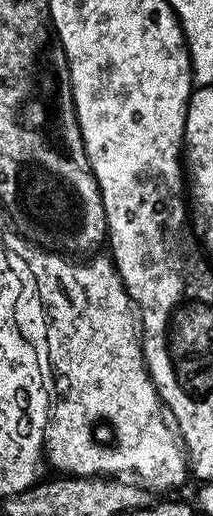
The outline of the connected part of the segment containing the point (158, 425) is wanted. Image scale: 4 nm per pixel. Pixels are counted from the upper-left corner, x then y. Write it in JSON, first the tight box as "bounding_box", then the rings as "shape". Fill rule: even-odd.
{"bounding_box":[23,244,189,492],"shape":[[[27,244],[24,245],[24,247],[25,248],[23,250],[23,262],[25,265],[27,265],[28,272],[31,273],[33,277],[35,277],[35,286],[37,289],[39,289],[39,298],[41,301],[43,301],[43,310],[45,313],[47,313],[47,356],[45,352],[45,358],[46,361],[47,358],[49,361],[51,361],[51,366],[53,369],[55,369],[56,376],[61,378],[64,384],[67,385],[67,390],[63,390],[60,392],[59,399],[54,399],[53,405],[51,407],[51,413],[49,415],[49,421],[47,423],[47,433],[45,435],[46,461],[50,463],[50,465],[52,462],[52,464],[55,465],[57,469],[59,469],[56,471],[58,471],[58,473],[63,476],[74,476],[77,478],[93,478],[96,476],[134,476],[136,479],[138,479],[140,483],[146,484],[148,487],[150,487],[152,491],[155,492],[158,492],[158,490],[171,490],[174,488],[174,486],[181,485],[182,482],[186,480],[187,474],[189,478],[189,459],[187,457],[187,452],[183,449],[182,441],[174,425],[172,425],[172,423],[169,421],[169,415],[163,405],[162,400],[159,399],[159,394],[155,391],[155,384],[151,379],[151,373],[147,370],[147,361],[143,358],[143,343],[141,341],[141,327],[139,325],[139,319],[137,317],[137,310],[131,301],[131,297],[128,296],[126,288],[123,287],[123,281],[121,280],[121,276],[115,270],[114,261],[112,261],[112,259],[107,256],[104,256],[104,258],[95,258],[99,256],[91,256],[88,257],[86,260],[76,260],[74,257],[68,256],[66,253],[56,252],[53,250],[48,250],[46,248],[40,248],[34,244]],[[98,422],[108,422],[108,424],[111,425],[111,430],[113,433],[115,433],[115,443],[113,443],[112,446],[106,446],[105,443],[98,442],[98,440],[95,439],[95,425],[97,425]]]}

